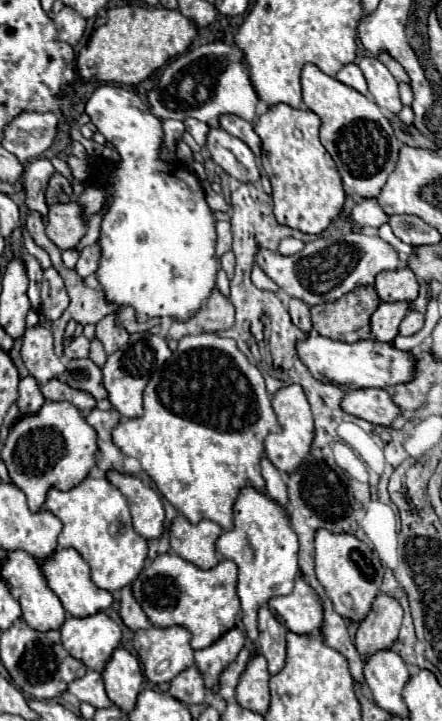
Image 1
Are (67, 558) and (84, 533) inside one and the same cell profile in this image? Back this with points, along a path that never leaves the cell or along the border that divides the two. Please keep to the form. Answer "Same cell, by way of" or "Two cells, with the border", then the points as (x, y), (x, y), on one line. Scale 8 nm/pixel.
Two cells, with the border (58, 548), (71, 548), (78, 551), (79, 555), (89, 564), (93, 583), (101, 589), (106, 589), (116, 594)

